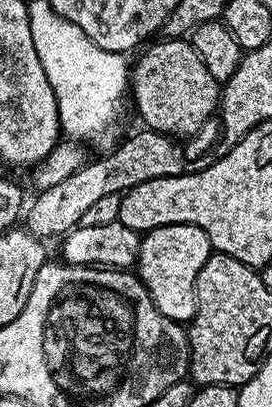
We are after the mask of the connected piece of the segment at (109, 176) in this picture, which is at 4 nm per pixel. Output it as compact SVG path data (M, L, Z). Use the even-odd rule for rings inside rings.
M139 128L136 134L129 135L116 150L109 151L104 158L99 158L96 162L88 161L80 170L73 172L73 176L61 180L61 184L53 184L53 188L38 191L34 195L35 203L32 204L31 211L29 206L25 214L26 229L40 240L58 239L74 230L79 225L81 215L96 200L101 200L101 196L122 196L145 180L192 174L209 165L208 159L203 158L195 158L190 162L186 152L175 142L178 141L170 134Z

